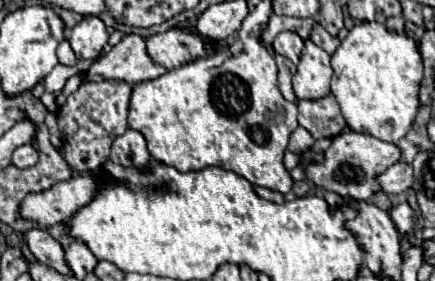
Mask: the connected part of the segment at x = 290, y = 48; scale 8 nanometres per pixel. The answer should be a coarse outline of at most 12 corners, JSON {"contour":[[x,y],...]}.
{"contour":[[282,33],[272,43],[274,53],[298,63],[302,45],[296,33]]}

